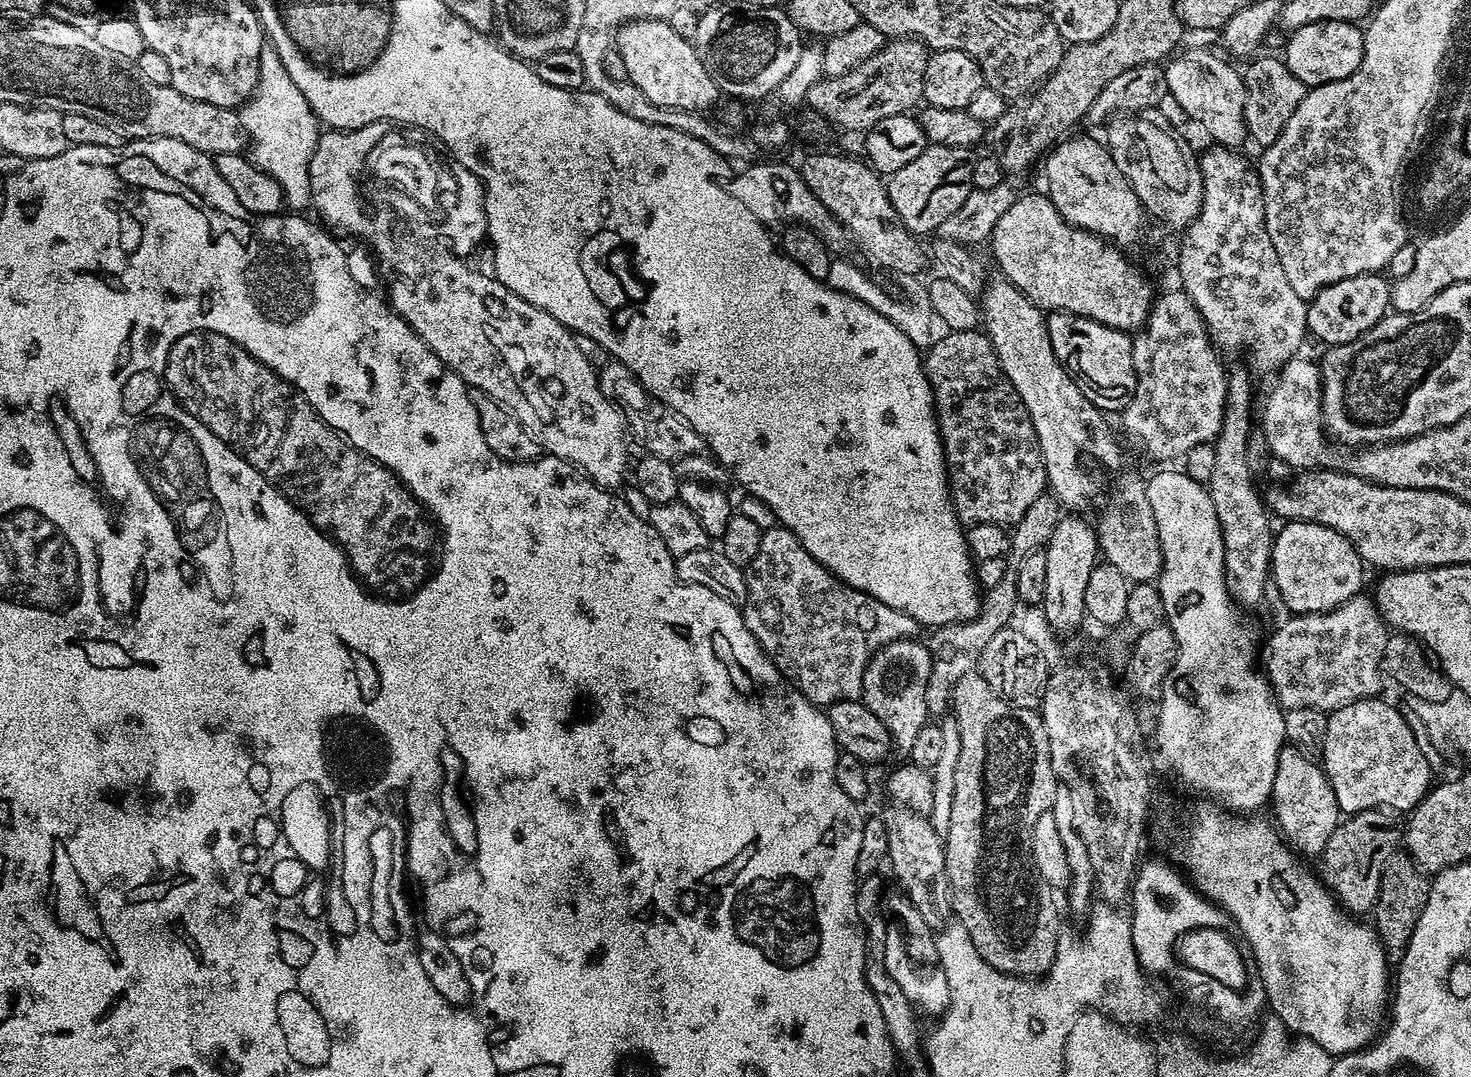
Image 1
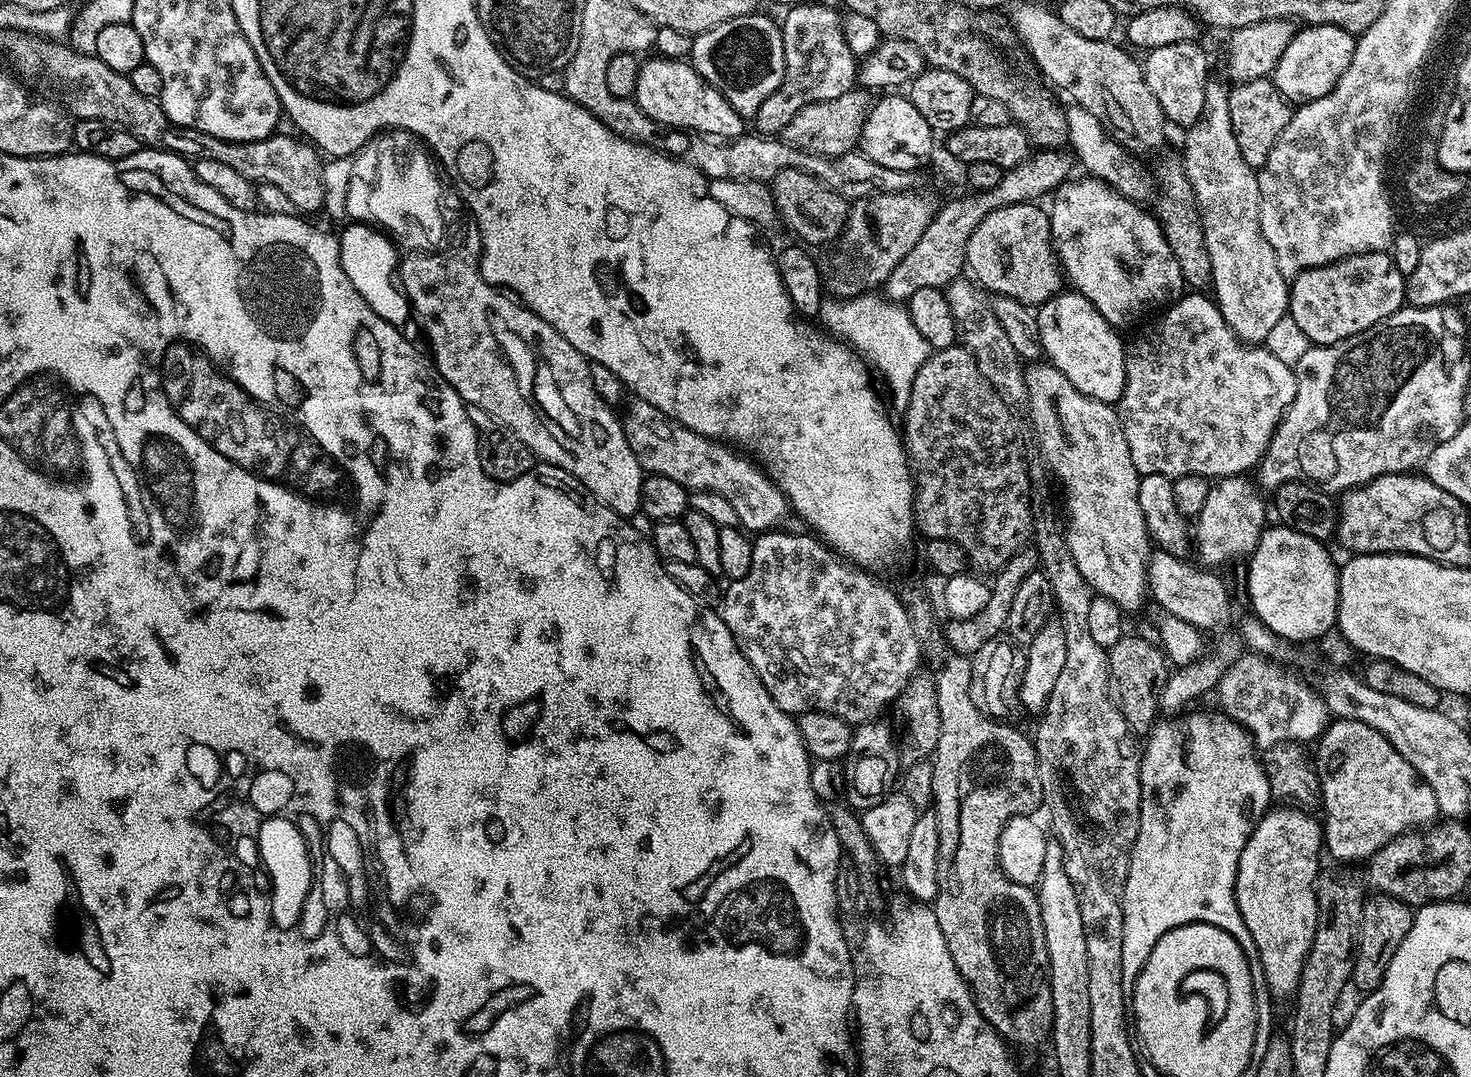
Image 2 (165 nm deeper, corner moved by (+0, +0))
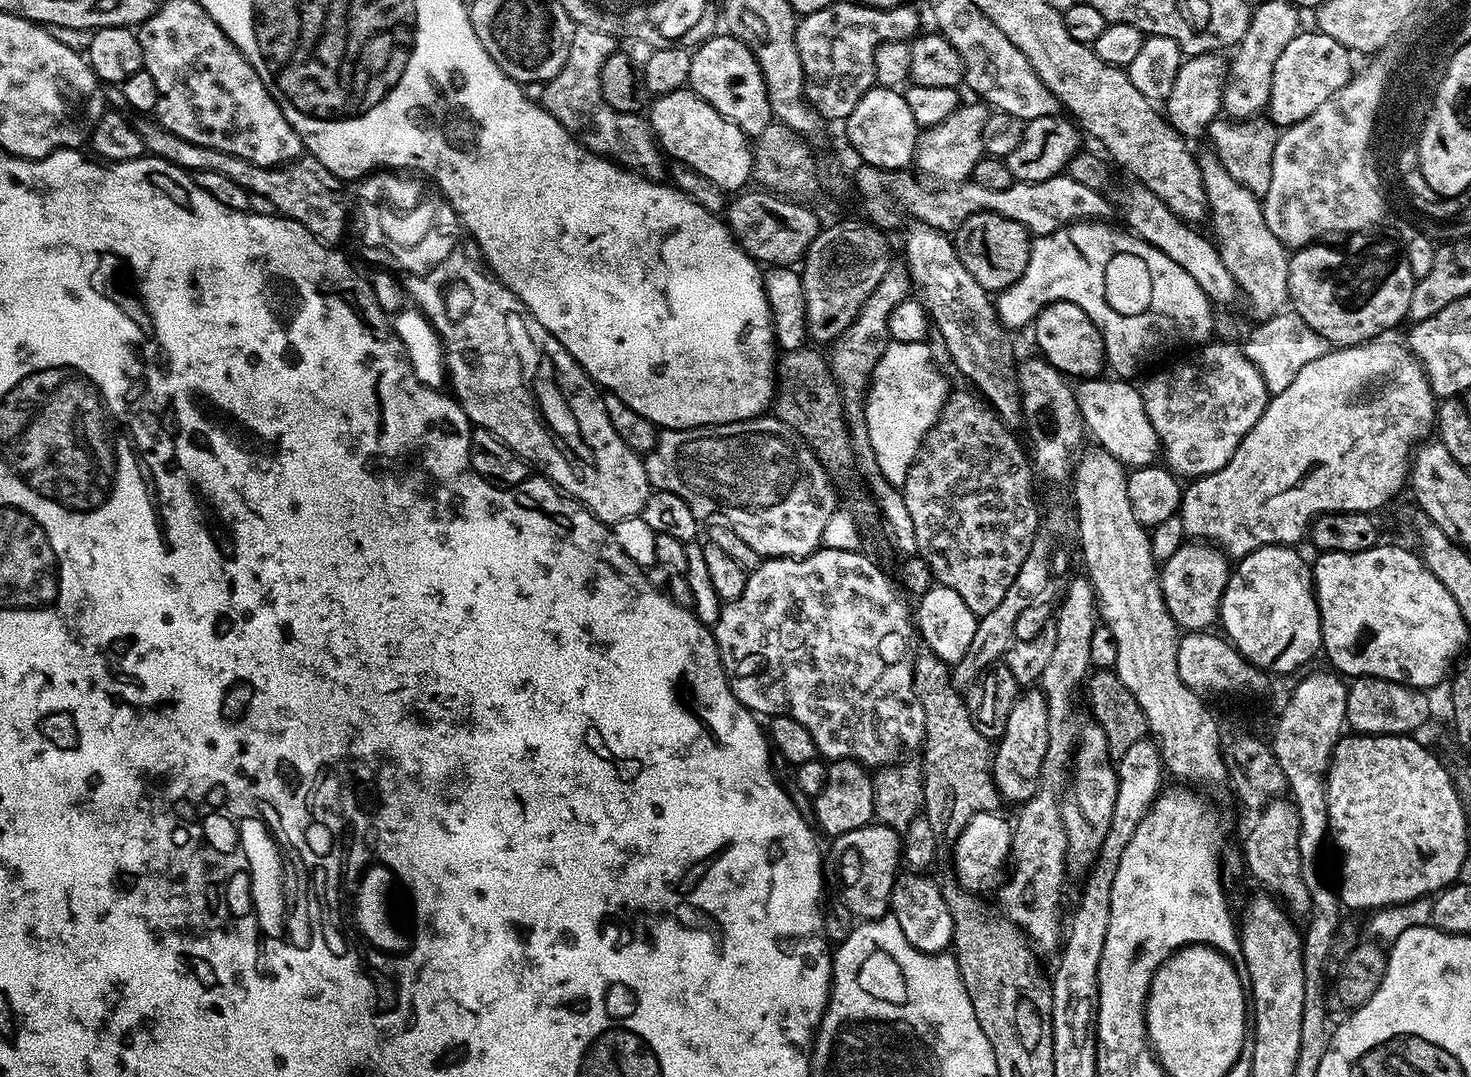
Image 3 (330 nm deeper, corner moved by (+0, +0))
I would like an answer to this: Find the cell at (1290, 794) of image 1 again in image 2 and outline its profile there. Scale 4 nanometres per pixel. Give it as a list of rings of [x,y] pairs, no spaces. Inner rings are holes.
[[[1276,806],[1265,812],[1264,817],[1256,824],[1256,828],[1250,834],[1246,846],[1242,850],[1242,858],[1238,858],[1238,870],[1236,871],[1236,905],[1238,914],[1242,914],[1242,922],[1246,922],[1246,930],[1250,930],[1250,938],[1254,938],[1254,946],[1258,950],[1258,958],[1262,962],[1262,974],[1269,992],[1277,1001],[1295,997],[1296,987],[1300,984],[1302,978],[1302,966],[1308,961],[1310,946],[1314,942],[1314,934],[1318,926],[1319,902],[1316,900],[1316,885],[1320,872],[1320,852],[1322,856],[1322,845],[1324,844],[1324,829],[1321,821],[1316,820],[1307,811],[1291,806]]]

